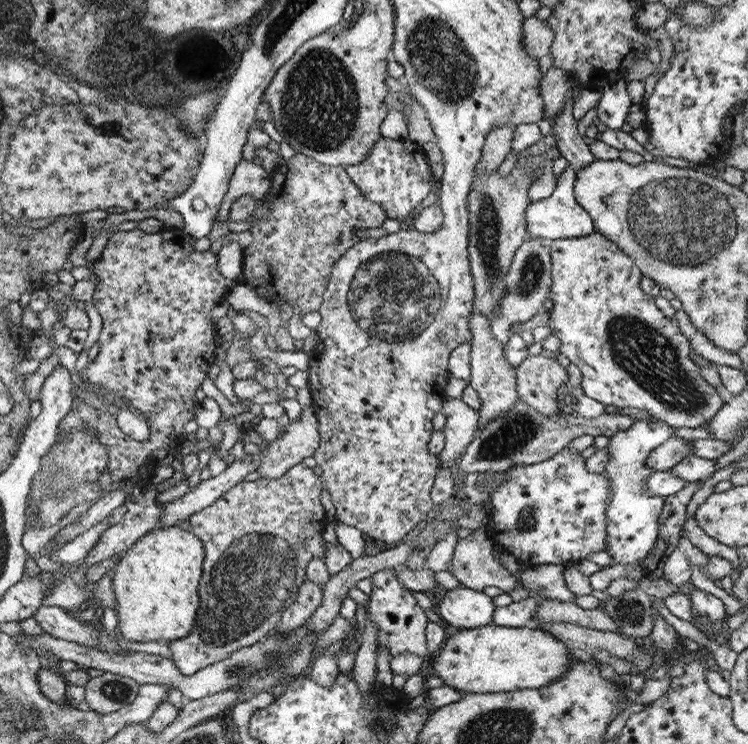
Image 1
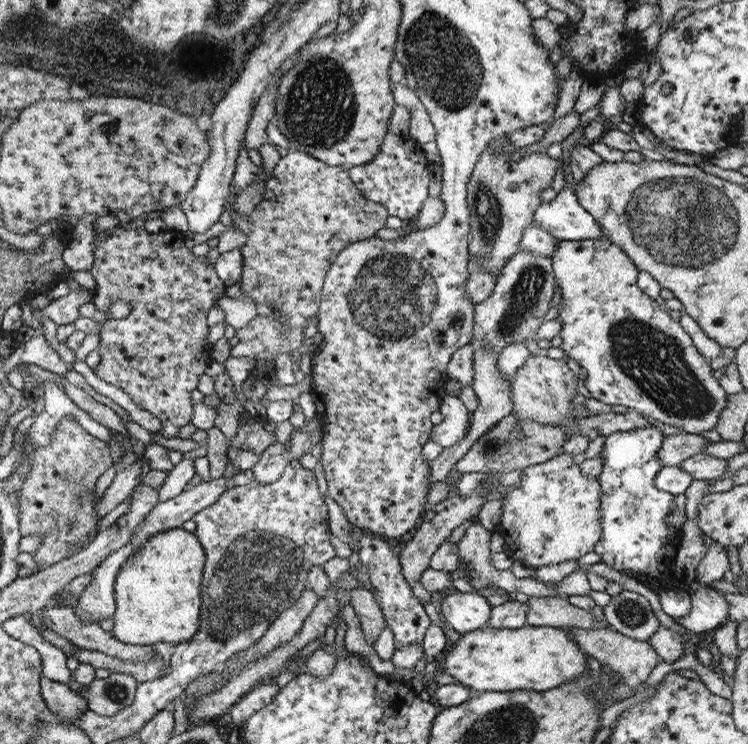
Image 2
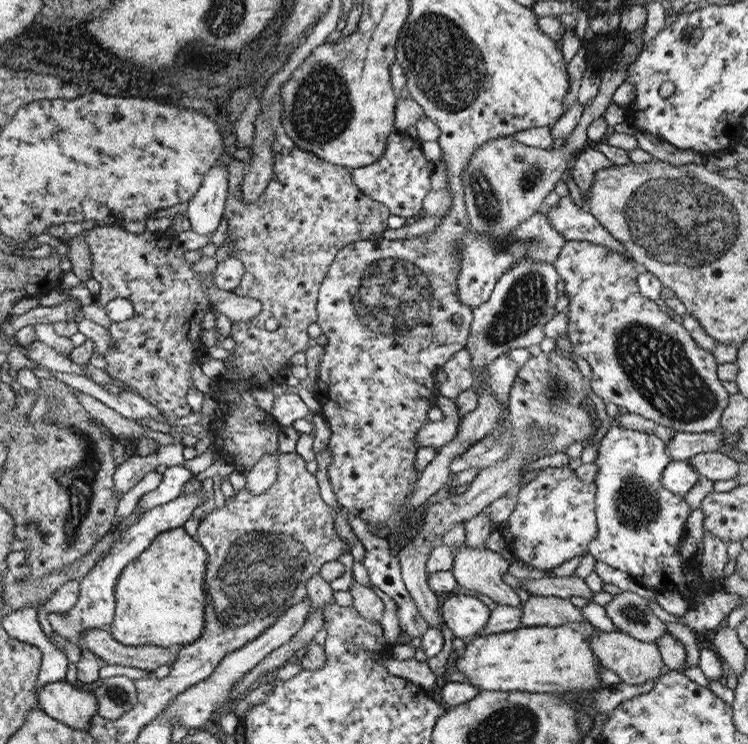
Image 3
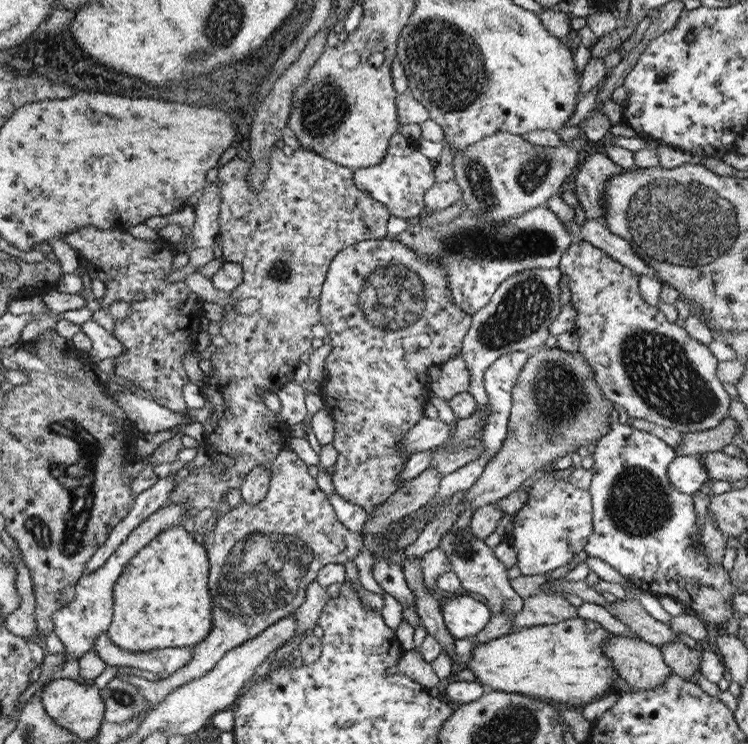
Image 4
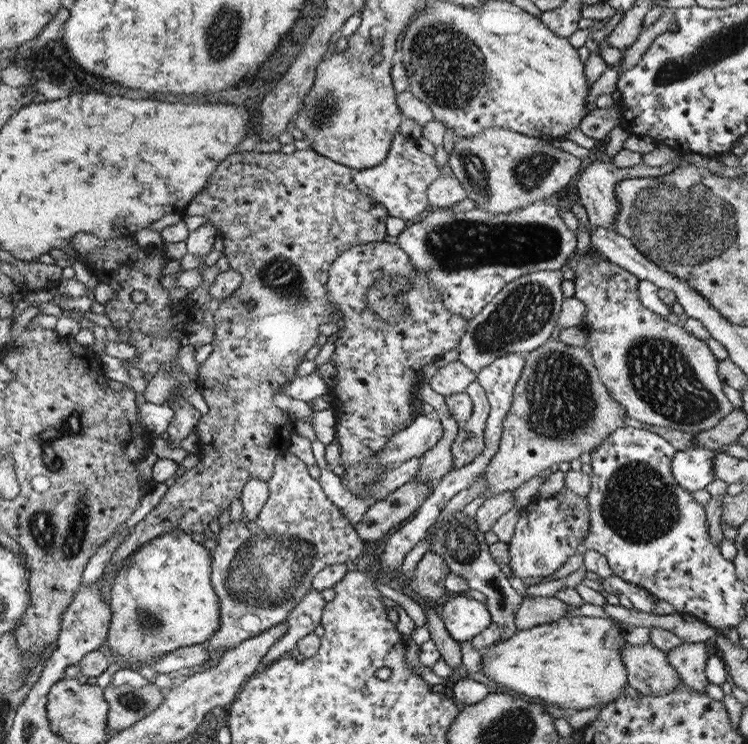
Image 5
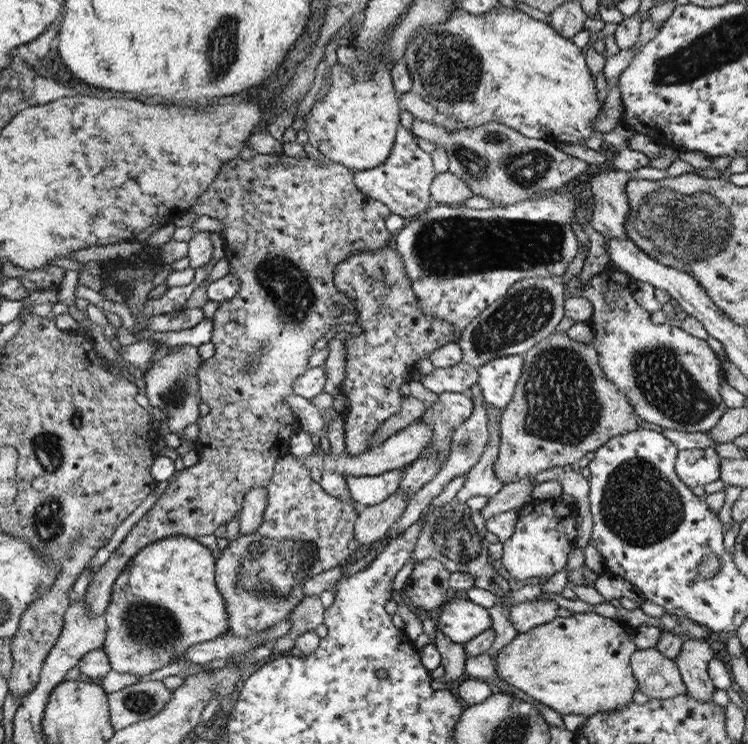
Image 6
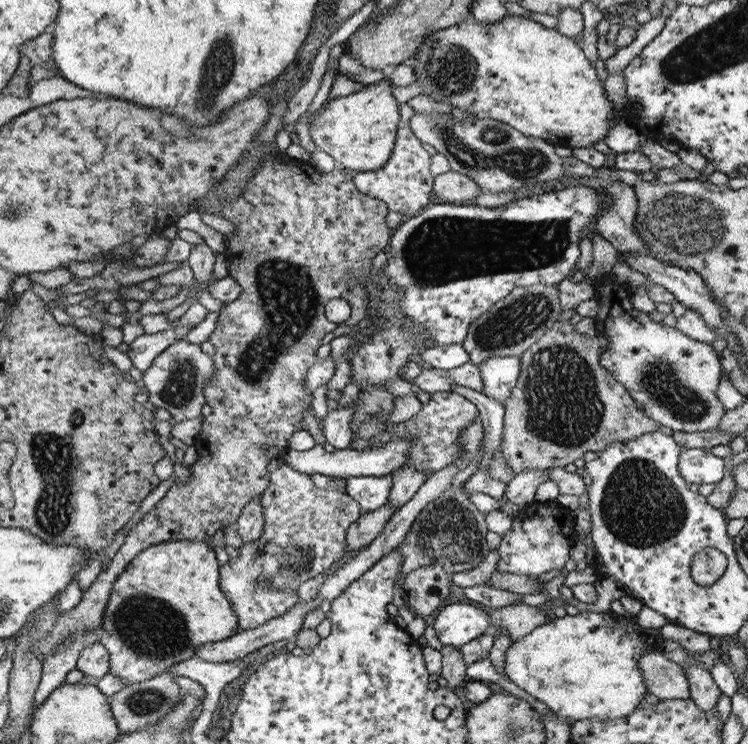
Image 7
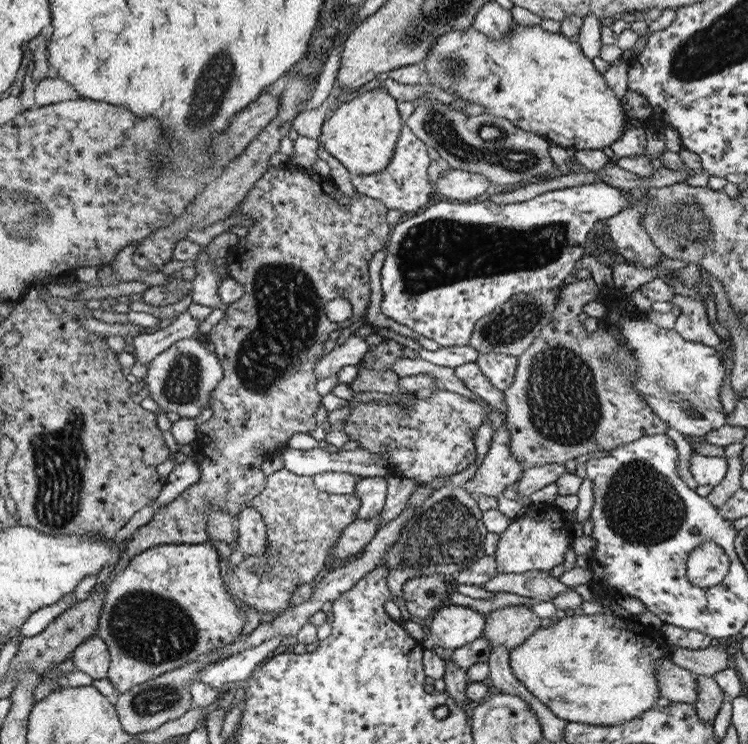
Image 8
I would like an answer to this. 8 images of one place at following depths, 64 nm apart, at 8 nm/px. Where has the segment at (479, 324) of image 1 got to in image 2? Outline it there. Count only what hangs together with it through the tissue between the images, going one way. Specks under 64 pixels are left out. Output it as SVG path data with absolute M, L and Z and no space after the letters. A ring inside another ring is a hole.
M480 345L474 348L473 353L474 379L470 385L475 390L479 405L478 408L473 411L467 437L458 444L455 444L452 448L444 448L438 455L438 458L431 462L429 490L437 480L446 480L448 472L450 472L455 464L468 452L468 449L473 445L475 440L478 440L478 438L487 430L490 430L499 420L502 420L502 418L513 412L511 382L504 378L504 376L500 374L500 370L498 370L499 352L486 345Z

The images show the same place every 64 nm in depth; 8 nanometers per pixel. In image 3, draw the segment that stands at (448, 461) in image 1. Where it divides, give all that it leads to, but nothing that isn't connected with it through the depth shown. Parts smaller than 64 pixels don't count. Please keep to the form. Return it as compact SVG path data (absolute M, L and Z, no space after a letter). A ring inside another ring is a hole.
M443 396L437 397L438 408L442 410L440 421L429 421L417 432L417 441L420 447L433 446L438 450L452 442L458 434L458 427L463 414L459 411L453 399Z

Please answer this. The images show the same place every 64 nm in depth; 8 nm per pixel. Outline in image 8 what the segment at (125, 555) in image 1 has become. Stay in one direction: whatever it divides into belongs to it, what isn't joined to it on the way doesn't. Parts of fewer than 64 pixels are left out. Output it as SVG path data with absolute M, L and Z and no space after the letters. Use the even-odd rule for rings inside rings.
M208 541L195 545L170 543L133 556L126 569L114 576L106 588L96 634L108 648L111 664L107 677L117 693L126 692L137 684L148 682L236 642L247 616L224 587L220 558L214 545Z

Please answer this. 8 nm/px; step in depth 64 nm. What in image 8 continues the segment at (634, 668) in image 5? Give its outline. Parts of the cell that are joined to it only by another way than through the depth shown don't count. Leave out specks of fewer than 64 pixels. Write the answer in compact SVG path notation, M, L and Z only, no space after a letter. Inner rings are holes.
M667 658L657 663L655 670L659 695L672 703L694 703L697 699L697 680L692 671L680 668Z

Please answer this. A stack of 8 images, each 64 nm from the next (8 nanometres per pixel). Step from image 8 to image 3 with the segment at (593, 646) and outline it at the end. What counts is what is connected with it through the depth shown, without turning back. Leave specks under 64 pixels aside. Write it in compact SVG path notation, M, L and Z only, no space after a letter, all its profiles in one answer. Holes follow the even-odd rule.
M585 621L558 627L520 626L488 636L474 635L468 639L463 655L456 656L454 666L480 691L556 693L577 699L580 692L606 687L598 676L601 663L590 647L596 631L600 630Z

